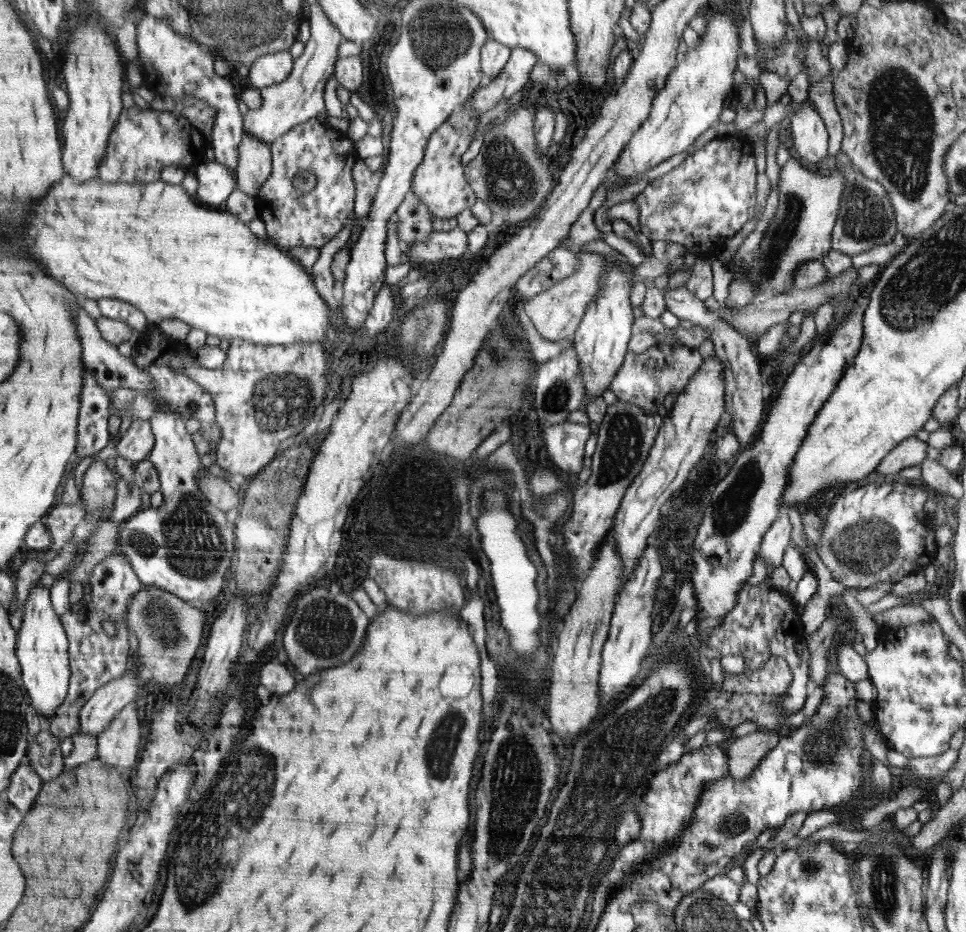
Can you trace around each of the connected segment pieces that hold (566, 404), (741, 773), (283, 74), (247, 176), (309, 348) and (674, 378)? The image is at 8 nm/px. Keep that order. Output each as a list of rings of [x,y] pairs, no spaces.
[[[573,344],[567,349],[560,356],[539,365],[536,389],[534,390],[534,409],[536,409],[538,418],[544,421],[545,425],[555,425],[567,421],[566,416],[580,408],[585,397],[584,377],[576,350]]]
[[[757,730],[738,737],[727,749],[730,758],[729,775],[736,780],[748,778],[764,755],[772,750],[784,732]]]
[[[290,50],[264,54],[250,67],[250,72],[248,72],[250,86],[260,90],[278,85],[288,78],[292,70],[293,58],[290,55]]]
[[[243,134],[238,151],[237,186],[255,198],[272,170],[271,146]]]
[[[243,338],[231,339],[225,362],[220,368],[208,369],[198,367],[195,358],[184,357],[171,362],[173,369],[190,377],[199,383],[215,401],[216,422],[221,430],[215,454],[217,455],[216,469],[225,474],[242,474],[250,479],[262,472],[278,450],[278,444],[290,436],[298,436],[304,424],[312,418],[318,406],[325,400],[326,394],[326,352],[319,342],[307,342],[291,345],[257,345]]]
[[[641,316],[633,320],[635,331],[646,332],[657,340],[654,345],[647,347],[642,354],[628,352],[627,360],[615,374],[610,387],[618,399],[643,407],[644,410],[656,413],[661,405],[667,412],[671,411],[677,394],[685,389],[689,380],[696,374],[704,358],[697,348],[685,347],[674,337],[675,329],[668,328],[660,318]]]

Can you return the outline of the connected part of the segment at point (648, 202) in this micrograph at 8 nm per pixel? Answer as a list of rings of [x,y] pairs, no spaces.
[[[738,135],[710,140],[668,173],[652,179],[642,192],[633,198],[632,201],[638,207],[640,230],[652,242],[678,242],[686,248],[686,252],[690,250],[697,258],[710,258],[754,216],[756,176],[758,174],[751,141]]]

